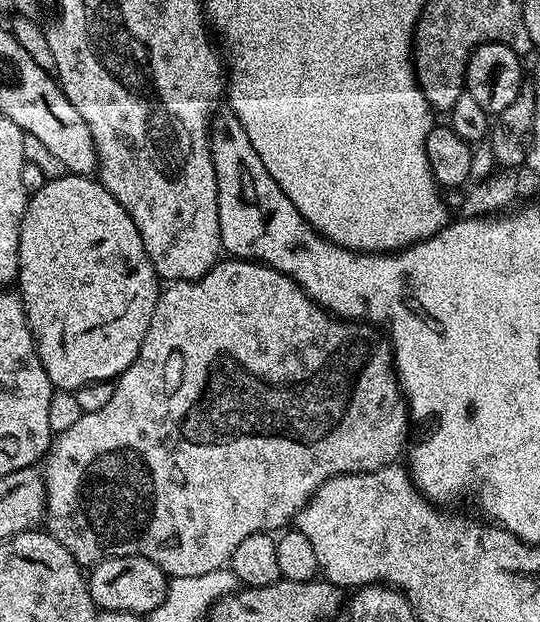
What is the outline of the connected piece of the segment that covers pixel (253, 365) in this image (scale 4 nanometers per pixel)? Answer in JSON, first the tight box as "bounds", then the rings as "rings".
{"bounds":[41,258,409,577],"rings":[[[238,258],[220,259],[208,272],[196,280],[177,280],[168,283],[160,291],[157,298],[157,306],[153,310],[153,318],[149,322],[149,330],[145,334],[145,342],[141,342],[141,350],[137,358],[120,374],[114,381],[113,399],[110,400],[101,410],[84,412],[81,418],[77,418],[77,423],[69,426],[69,430],[58,433],[52,439],[50,448],[47,449],[45,459],[41,464],[43,473],[43,485],[47,488],[47,510],[45,513],[45,528],[50,535],[55,537],[80,566],[94,566],[101,560],[106,560],[108,556],[144,556],[149,558],[161,570],[166,572],[168,577],[196,576],[197,574],[209,574],[213,570],[224,567],[230,561],[233,550],[244,538],[249,538],[249,534],[258,532],[274,533],[275,528],[283,530],[294,521],[295,515],[311,501],[311,497],[323,485],[326,480],[334,476],[344,476],[346,472],[375,472],[378,468],[384,468],[396,463],[400,459],[399,455],[408,447],[407,444],[407,420],[409,413],[407,402],[403,399],[402,392],[399,391],[399,378],[395,375],[395,353],[391,347],[390,340],[380,329],[366,323],[353,320],[340,320],[338,316],[331,315],[326,308],[323,308],[315,300],[308,296],[307,291],[295,280],[289,279],[284,272],[279,272],[275,268],[269,268],[265,264],[254,260],[240,260]]]}

